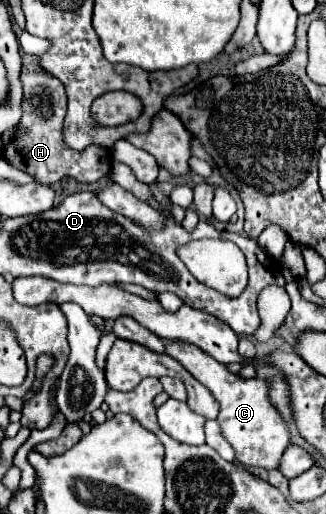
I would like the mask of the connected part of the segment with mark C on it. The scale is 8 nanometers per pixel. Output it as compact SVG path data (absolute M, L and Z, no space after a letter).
M165 341L165 353L177 359L221 403L217 421L221 423L225 439L235 449L235 459L245 467L261 467L267 471L277 469L283 451L289 447L291 433L269 399L269 383L265 379L243 379L233 375L227 365L215 361L211 355L187 341Z

